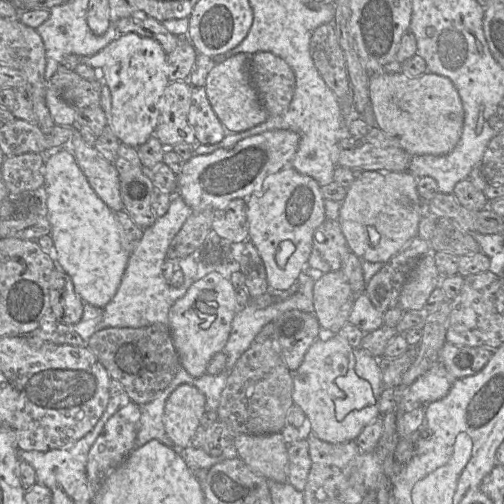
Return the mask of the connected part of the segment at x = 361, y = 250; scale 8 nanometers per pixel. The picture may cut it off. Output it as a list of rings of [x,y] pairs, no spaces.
[[[364,170],[347,188],[347,195],[341,202],[338,221],[351,252],[362,261],[387,263],[418,236],[422,198],[417,190],[417,180],[418,178],[409,171]]]

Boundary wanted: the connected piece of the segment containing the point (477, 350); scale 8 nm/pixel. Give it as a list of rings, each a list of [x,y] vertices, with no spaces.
[[[446,341],[438,361],[445,367],[450,378],[455,380],[479,372],[493,352],[490,348],[457,346]]]

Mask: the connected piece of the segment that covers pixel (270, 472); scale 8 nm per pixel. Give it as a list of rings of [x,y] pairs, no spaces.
[[[281,433],[272,434],[236,434],[233,444],[237,449],[238,457],[253,471],[269,481],[288,481],[288,444]]]

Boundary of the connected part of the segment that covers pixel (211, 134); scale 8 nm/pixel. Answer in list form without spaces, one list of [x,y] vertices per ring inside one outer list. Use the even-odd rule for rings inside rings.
[[[192,86],[188,124],[194,132],[196,144],[216,144],[226,135],[235,133],[225,129],[216,116],[208,101],[204,86]]]

